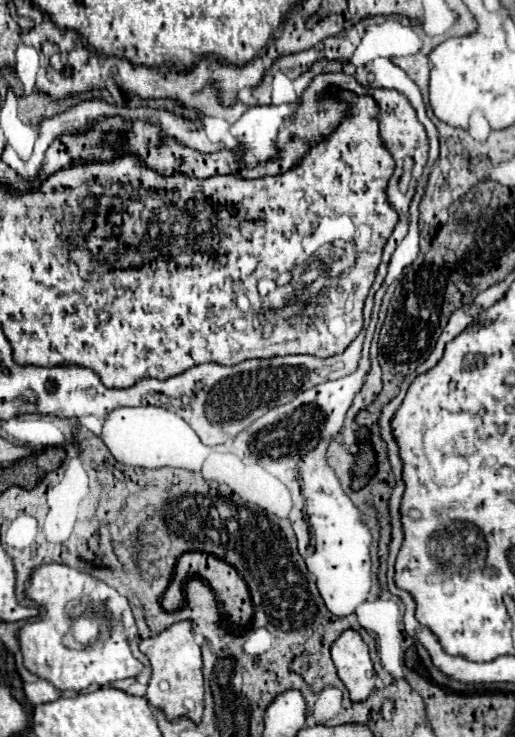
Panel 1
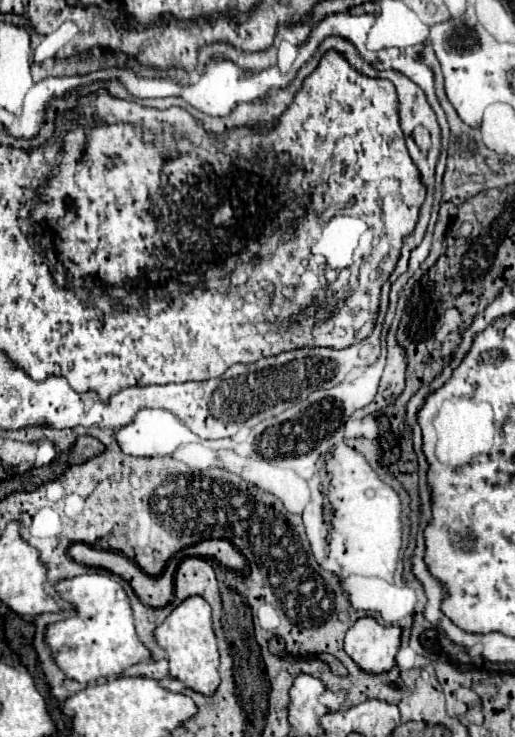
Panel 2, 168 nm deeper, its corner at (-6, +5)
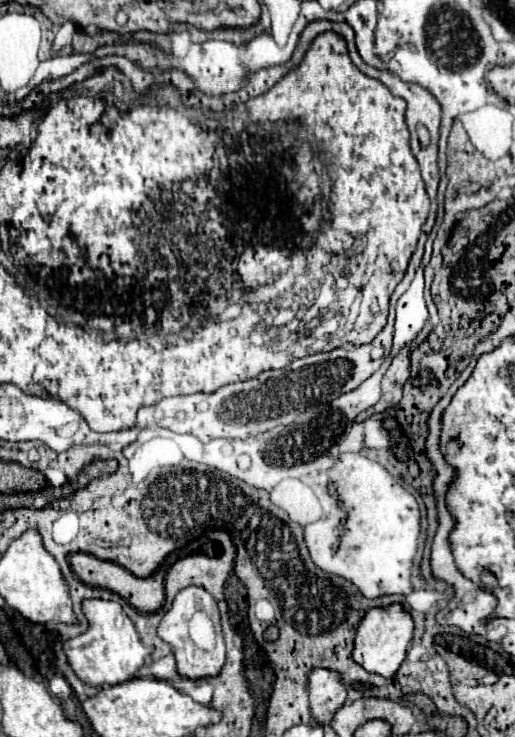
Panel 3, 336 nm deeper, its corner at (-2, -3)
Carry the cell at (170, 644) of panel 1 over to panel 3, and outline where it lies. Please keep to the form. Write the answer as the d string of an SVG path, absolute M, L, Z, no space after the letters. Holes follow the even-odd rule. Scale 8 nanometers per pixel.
M188 586L184 590L178 592L178 596L172 602L172 608L166 612L166 616L162 618L160 626L158 626L158 636L168 642L174 650L176 656L176 664L178 664L178 672L182 676L188 678L204 678L204 676L216 676L220 672L220 668L224 666L224 658L226 658L226 648L224 648L224 636L222 636L222 628L220 628L220 612L218 612L218 604L214 600L214 596L204 590L202 586ZM194 612L206 612L210 614L210 618L214 620L214 632L216 632L216 646L210 650L200 648L192 636L190 636L190 620L194 616Z

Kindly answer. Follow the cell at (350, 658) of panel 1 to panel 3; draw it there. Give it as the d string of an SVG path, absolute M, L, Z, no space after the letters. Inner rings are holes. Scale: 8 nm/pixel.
M390 604L382 608L372 608L366 612L364 620L358 626L356 632L356 646L354 646L354 660L368 672L376 672L380 676L394 676L400 668L400 664L406 658L408 646L412 642L414 634L414 620L410 612L402 604Z

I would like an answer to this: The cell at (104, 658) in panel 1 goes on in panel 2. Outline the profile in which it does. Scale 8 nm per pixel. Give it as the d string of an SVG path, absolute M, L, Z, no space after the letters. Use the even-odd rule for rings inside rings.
M88 572L74 578L64 578L54 584L62 600L76 608L76 614L54 622L46 628L46 644L58 668L76 682L96 682L100 678L118 676L122 670L148 662L150 650L138 640L134 632L134 616L128 594L112 578Z

